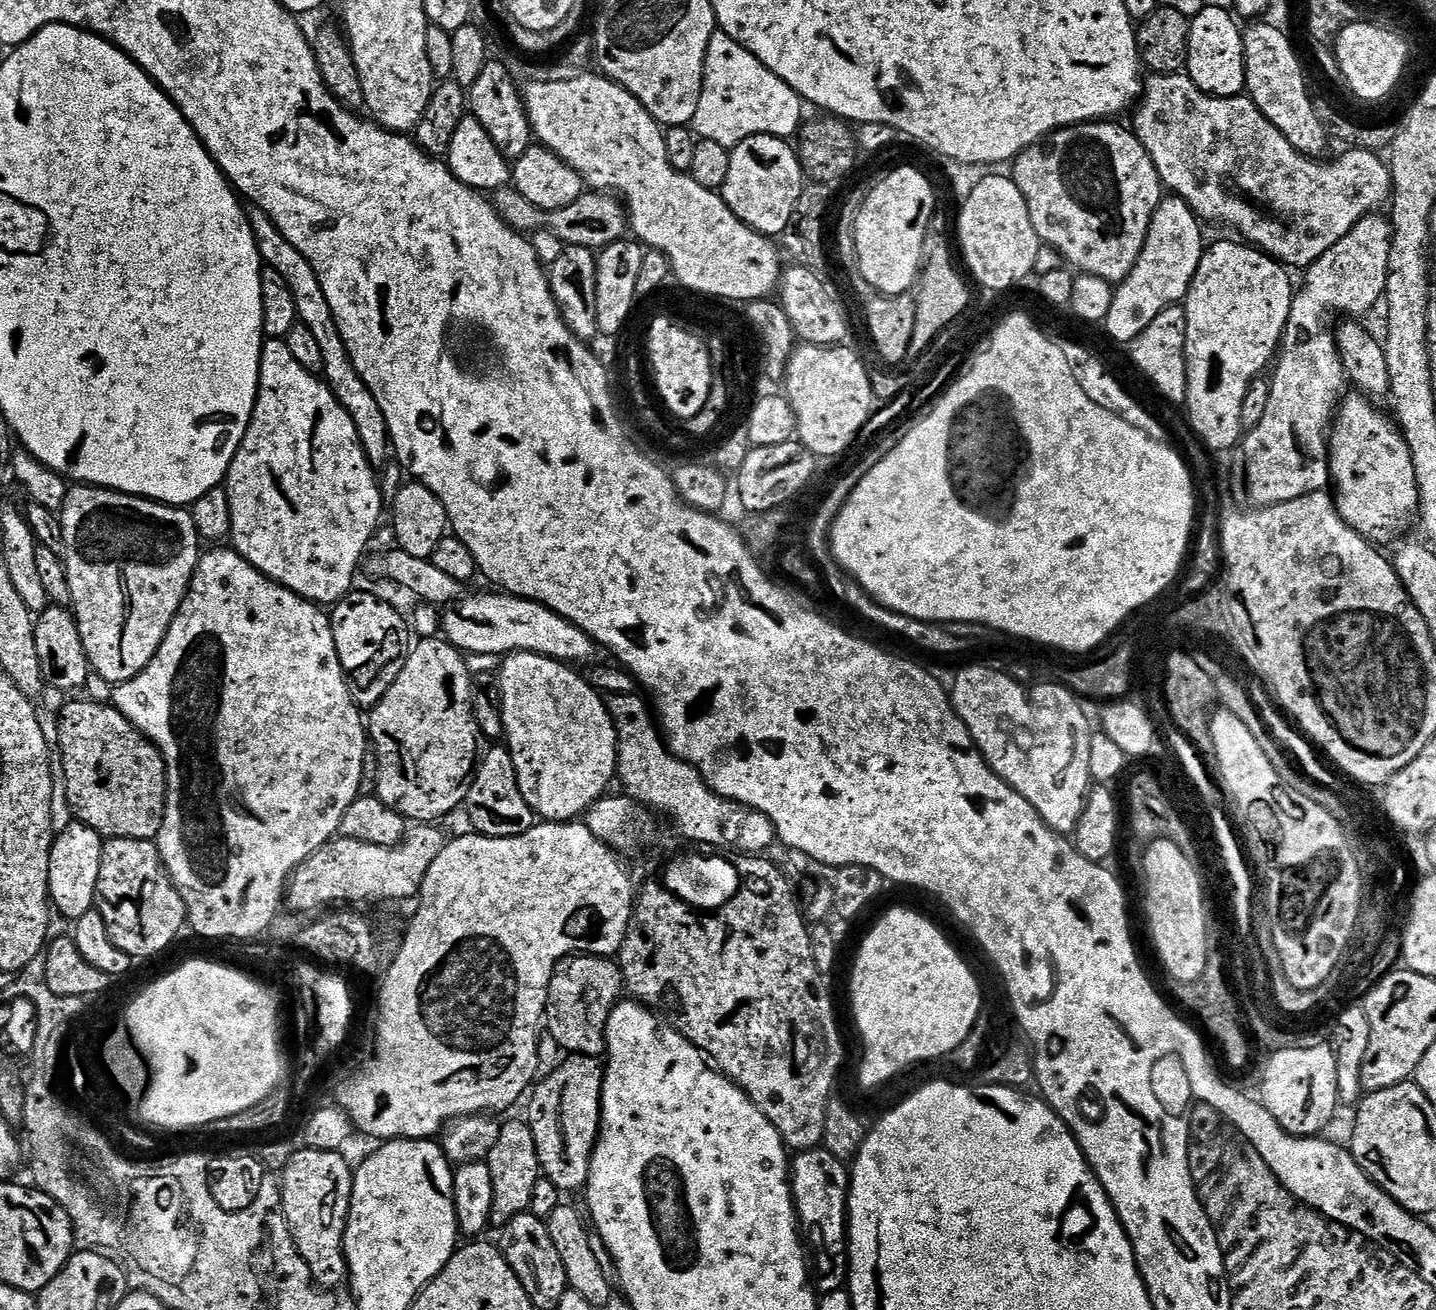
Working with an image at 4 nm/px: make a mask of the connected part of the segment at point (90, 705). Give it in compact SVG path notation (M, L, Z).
M72 698L60 709L60 757L64 760L66 770L66 794L72 807L73 817L79 823L90 826L99 836L114 839L142 839L155 841L160 835L160 827L164 821L164 811L168 801L168 767L164 765L164 756L159 748L152 743L148 737L143 736L132 723L130 723L122 713L113 708L111 703L97 704L94 700L87 698Z

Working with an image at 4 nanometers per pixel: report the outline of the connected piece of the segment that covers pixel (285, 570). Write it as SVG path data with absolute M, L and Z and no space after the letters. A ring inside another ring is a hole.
M265 339L262 358L260 359L260 385L256 395L256 405L250 418L250 426L246 430L244 440L240 443L238 454L230 466L226 477L226 487L230 498L230 518L232 519L232 535L230 537L231 547L250 566L254 566L267 576L269 580L276 584L281 584L294 594L298 594L303 600L311 600L314 604L321 606L332 606L337 601L343 599L345 595L353 591L352 579L356 576L356 567L360 564L360 559L364 556L364 551L368 548L368 543L372 540L372 535L376 532L376 527L380 524L380 515L385 515L386 505L382 484L376 481L377 473L372 464L366 458L362 442L358 438L358 430L354 426L354 418L338 402L338 398L332 393L332 389L317 373L306 370L306 366L294 358L290 352L287 339Z

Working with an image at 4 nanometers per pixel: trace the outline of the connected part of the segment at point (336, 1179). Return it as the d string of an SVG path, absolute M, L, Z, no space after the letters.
M301 1147L289 1164L282 1171L278 1181L280 1189L280 1201L284 1207L284 1217L292 1231L292 1237L296 1243L296 1253L310 1266L312 1278L319 1287L325 1290L336 1290L348 1278L348 1263L344 1257L344 1235L346 1234L346 1222L350 1210L350 1198L352 1197L353 1165L348 1165L343 1151L327 1152L326 1150L314 1150Z

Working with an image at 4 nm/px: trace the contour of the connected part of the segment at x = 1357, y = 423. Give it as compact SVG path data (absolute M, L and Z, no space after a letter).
M1363 394L1345 395L1334 417L1330 433L1330 480L1336 484L1334 503L1336 513L1358 535L1372 542L1388 540L1396 536L1417 515L1420 507L1420 495L1414 474L1414 462L1404 437L1400 435L1397 425L1388 420L1375 408L1373 401Z

